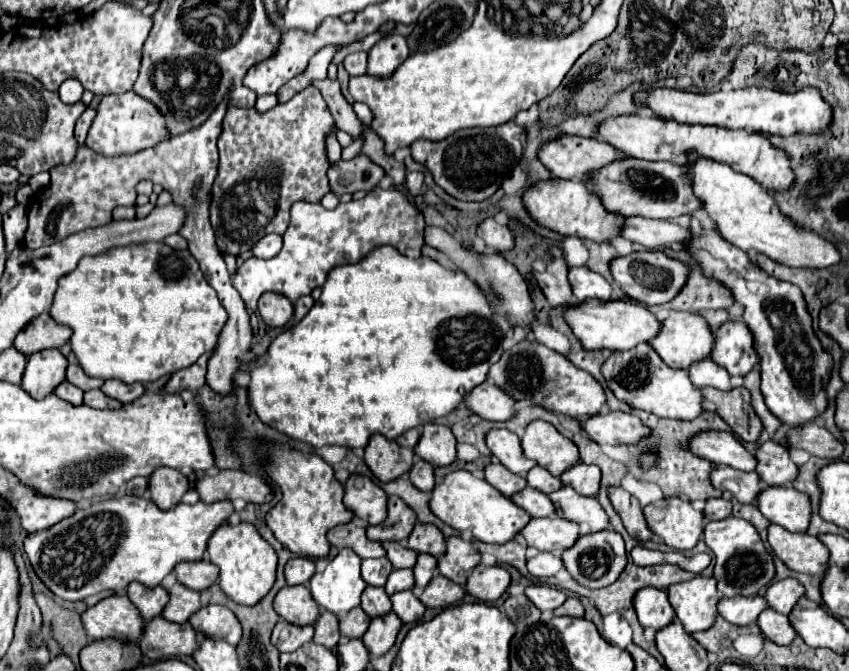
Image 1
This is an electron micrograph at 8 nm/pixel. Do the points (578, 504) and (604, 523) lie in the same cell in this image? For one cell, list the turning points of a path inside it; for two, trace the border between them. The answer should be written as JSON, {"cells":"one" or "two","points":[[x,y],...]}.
{"cells":"one","points":[[589,518]]}

